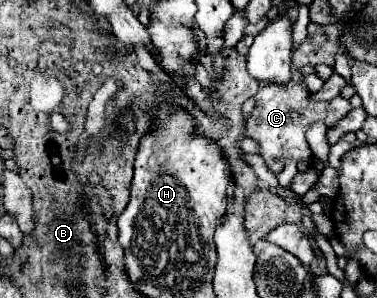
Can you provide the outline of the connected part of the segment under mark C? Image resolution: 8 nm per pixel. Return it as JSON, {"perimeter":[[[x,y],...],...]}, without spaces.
{"perimeter":[[[288,81],[284,85],[270,83],[260,87],[256,93],[256,107],[246,123],[246,135],[258,141],[260,155],[264,157],[268,169],[272,169],[278,175],[284,169],[284,159],[292,159],[296,163],[312,161],[312,149],[306,141],[306,131],[312,123],[324,121],[326,111],[326,101],[312,101],[312,93],[308,91],[306,81]]]}

